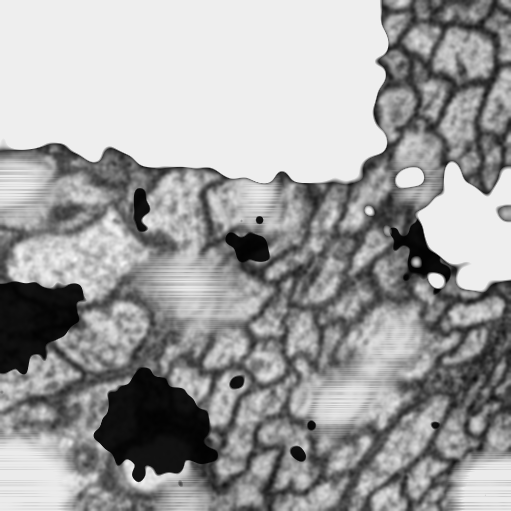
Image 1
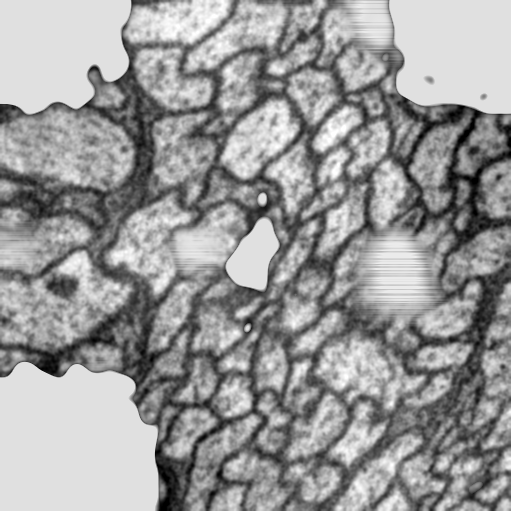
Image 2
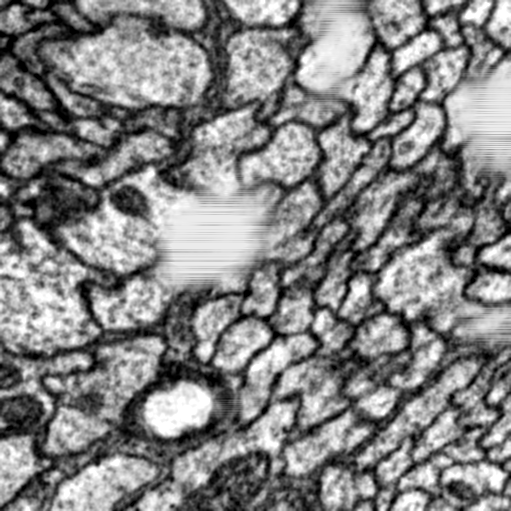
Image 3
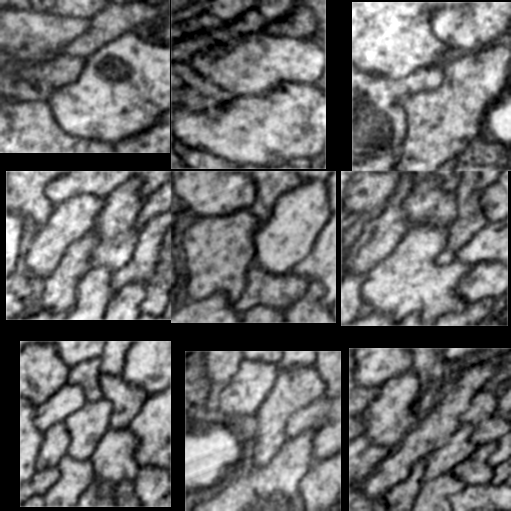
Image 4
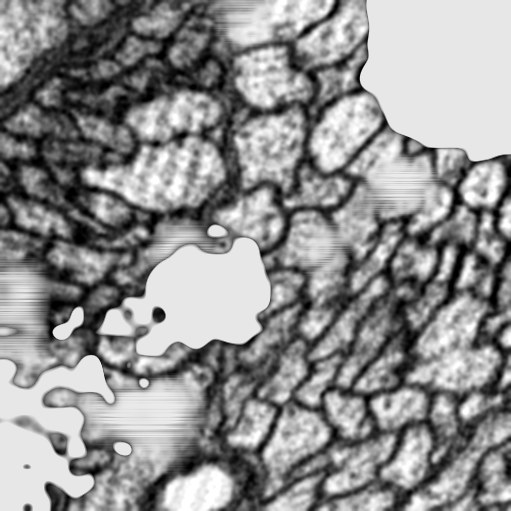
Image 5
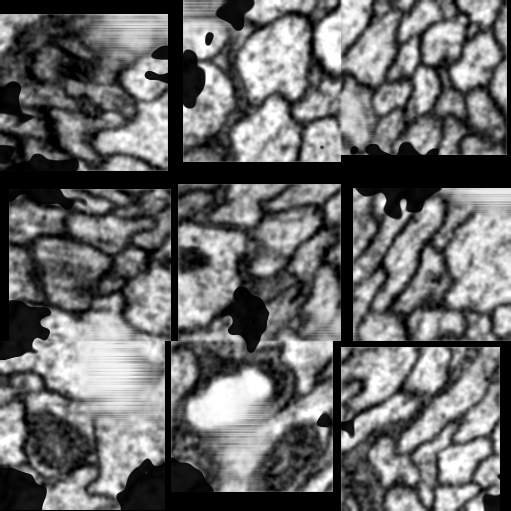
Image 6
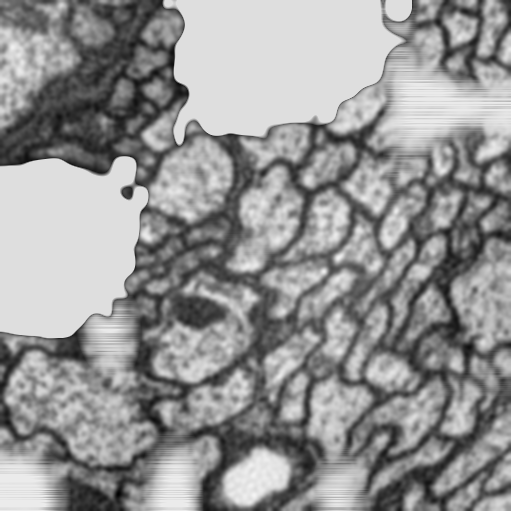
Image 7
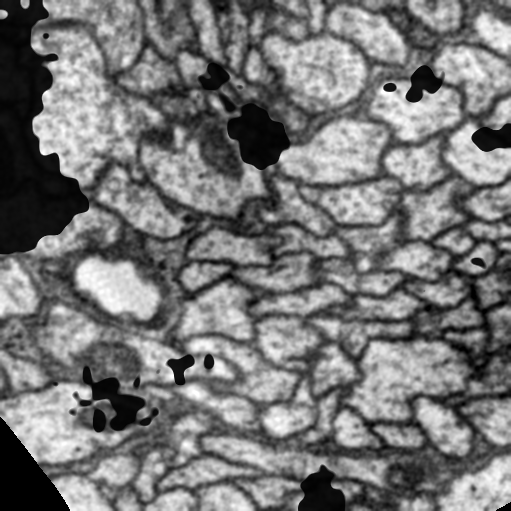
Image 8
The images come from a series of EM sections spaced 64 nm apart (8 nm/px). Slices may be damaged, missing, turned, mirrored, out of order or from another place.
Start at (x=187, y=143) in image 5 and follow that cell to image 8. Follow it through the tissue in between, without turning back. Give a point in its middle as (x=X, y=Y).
(x=322, y=74)

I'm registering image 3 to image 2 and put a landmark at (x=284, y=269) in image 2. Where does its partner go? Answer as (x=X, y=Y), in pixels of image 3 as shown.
(x=345, y=195)

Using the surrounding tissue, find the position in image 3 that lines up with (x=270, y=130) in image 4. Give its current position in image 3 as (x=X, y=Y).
(x=151, y=81)

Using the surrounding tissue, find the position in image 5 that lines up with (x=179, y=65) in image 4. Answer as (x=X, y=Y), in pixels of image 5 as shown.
(x=71, y=100)

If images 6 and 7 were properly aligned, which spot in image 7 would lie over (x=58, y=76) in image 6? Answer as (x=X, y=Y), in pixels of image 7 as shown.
(x=73, y=125)

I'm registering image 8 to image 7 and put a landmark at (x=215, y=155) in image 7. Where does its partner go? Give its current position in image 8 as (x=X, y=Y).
(x=355, y=71)

